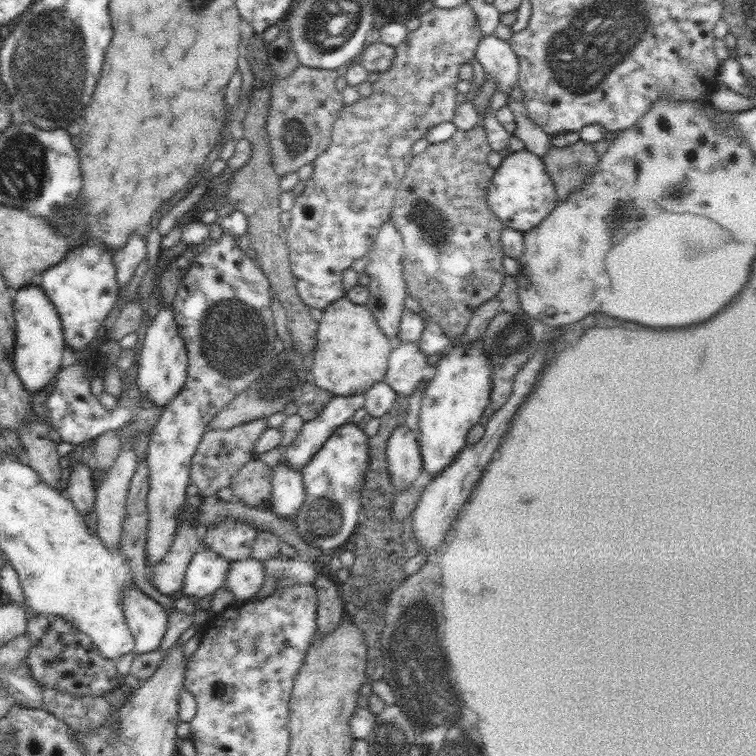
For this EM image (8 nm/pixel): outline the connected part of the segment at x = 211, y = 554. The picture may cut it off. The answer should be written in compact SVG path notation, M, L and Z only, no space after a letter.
M203 545L200 546L188 564L184 578L184 586L182 586L182 591L179 595L184 594L192 600L213 596L218 588L224 588L228 584L226 576L228 576L231 563L226 557L216 553L216 551L212 551Z

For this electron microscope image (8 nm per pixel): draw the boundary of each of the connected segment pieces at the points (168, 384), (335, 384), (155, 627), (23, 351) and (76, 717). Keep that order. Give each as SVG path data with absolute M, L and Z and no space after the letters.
M161 303L153 315L146 330L142 350L138 353L138 372L136 383L144 393L144 398L150 398L157 406L164 408L184 386L187 381L187 350L180 337L180 329L174 319L174 307Z
M347 297L329 304L318 314L317 344L310 381L333 395L365 393L386 376L391 354L389 337L380 330L366 305L356 304Z
M138 587L126 588L122 607L126 615L126 624L134 635L135 654L144 654L159 650L162 638L166 634L168 615L164 607L154 598L142 592Z
M28 285L14 296L16 344L13 352L13 368L24 388L32 395L52 383L62 368L62 357L67 344L61 318L54 304L39 286Z
M43 689L44 706L51 714L61 718L74 732L89 732L100 727L111 714L113 701L108 697L95 698L94 695L76 695L60 689Z

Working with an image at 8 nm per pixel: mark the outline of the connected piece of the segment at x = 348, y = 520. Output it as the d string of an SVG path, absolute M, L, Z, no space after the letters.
M348 422L339 426L325 440L322 448L301 468L305 500L296 511L293 522L299 534L325 554L347 544L354 537L362 515L362 486L370 464L368 436L360 424Z

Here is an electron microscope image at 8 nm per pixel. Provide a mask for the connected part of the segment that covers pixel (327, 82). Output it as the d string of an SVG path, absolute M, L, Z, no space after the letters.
M300 65L286 78L273 75L271 103L266 122L270 143L272 164L282 178L299 168L312 163L328 148L333 132L333 124L338 113L346 104L336 87L336 69L320 69Z

